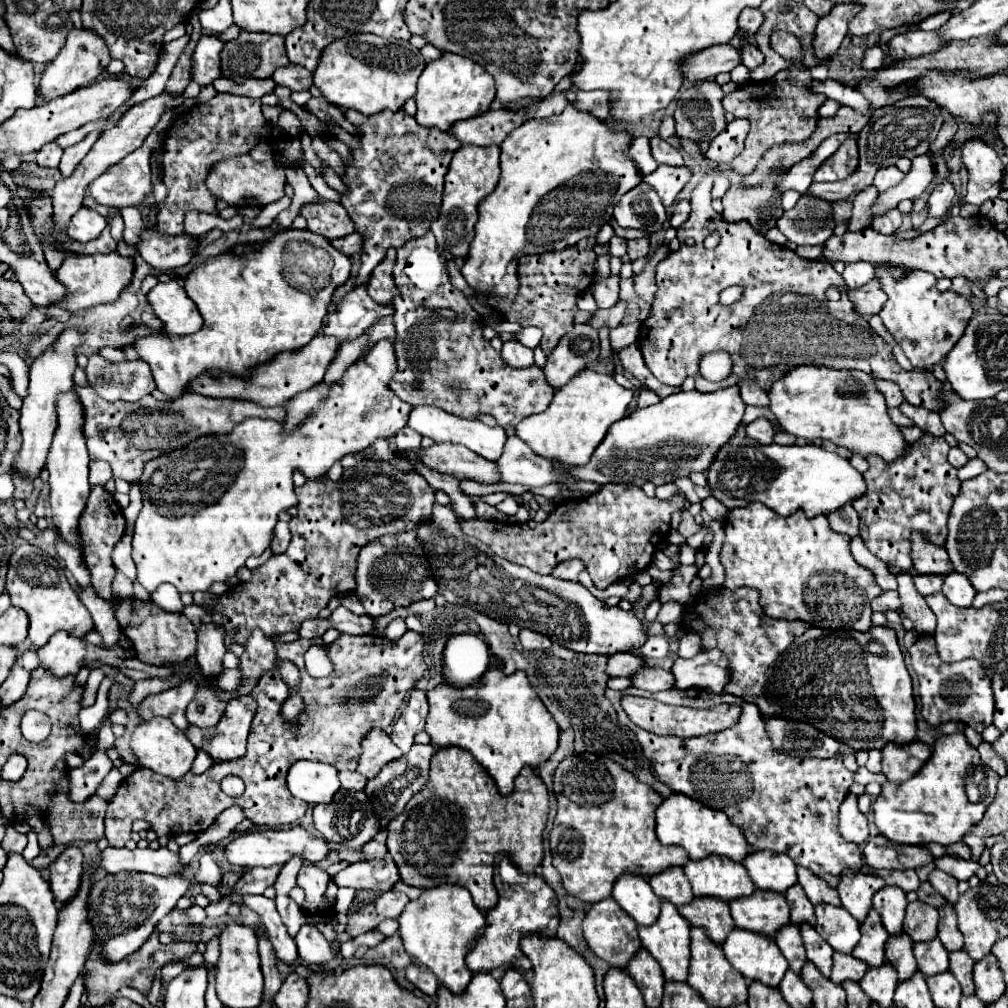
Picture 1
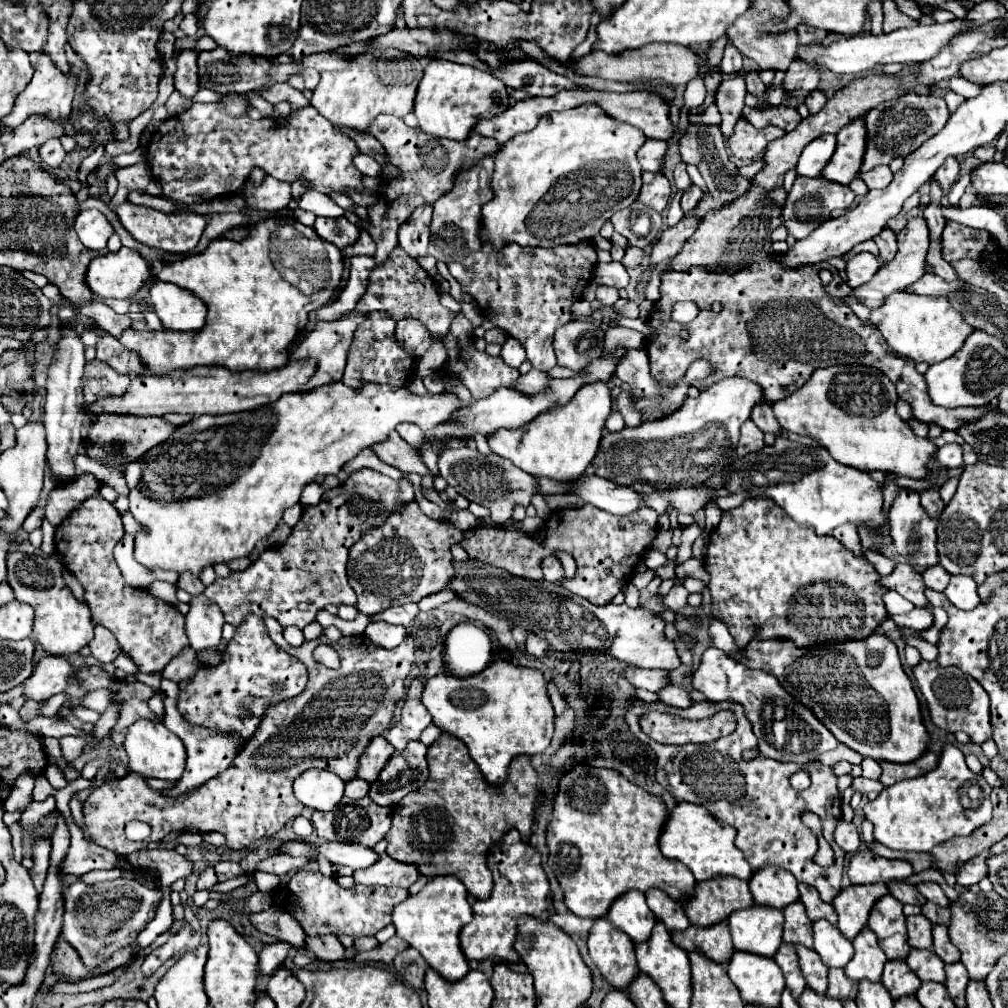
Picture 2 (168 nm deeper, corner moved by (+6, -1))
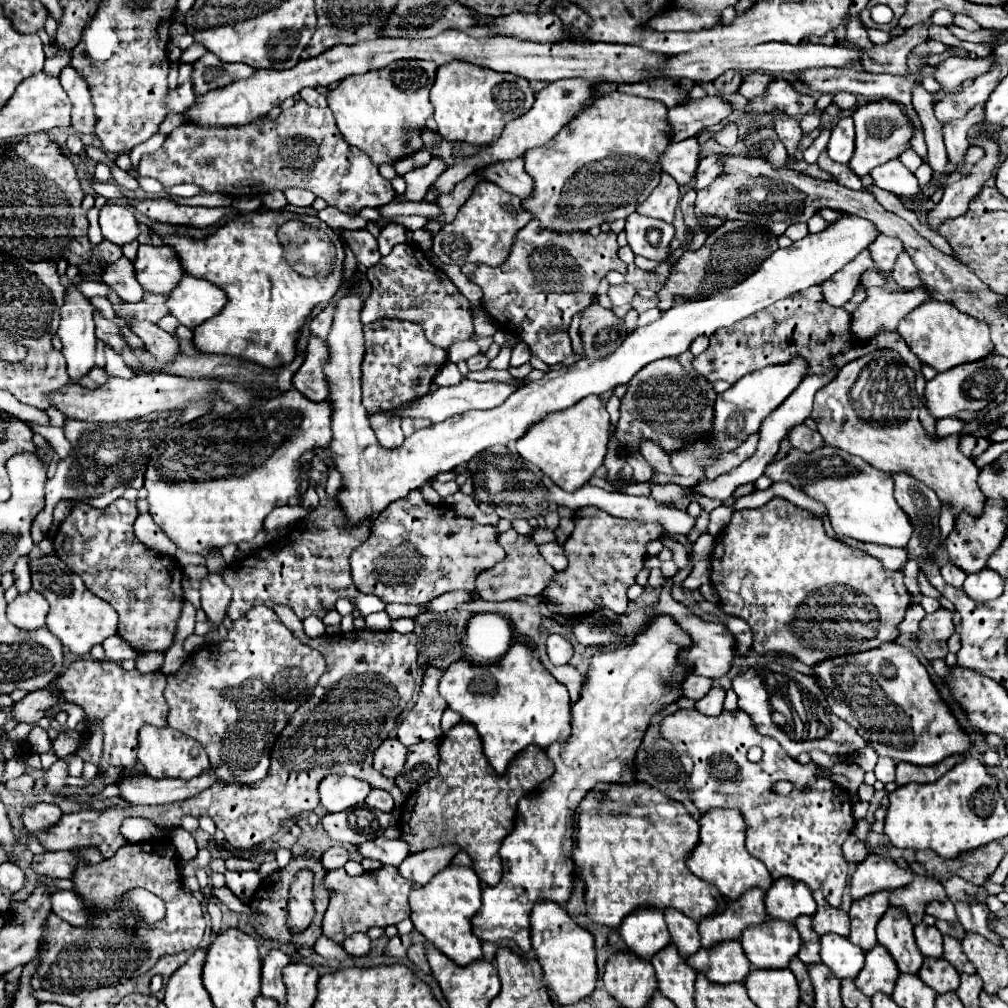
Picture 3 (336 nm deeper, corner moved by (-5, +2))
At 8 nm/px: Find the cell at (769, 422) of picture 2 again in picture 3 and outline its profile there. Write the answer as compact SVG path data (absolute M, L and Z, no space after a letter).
M798 424L796 428L792 428L790 434L788 434L788 440L800 452L814 452L816 448L822 448L824 446L822 436L816 430L808 428L806 424Z

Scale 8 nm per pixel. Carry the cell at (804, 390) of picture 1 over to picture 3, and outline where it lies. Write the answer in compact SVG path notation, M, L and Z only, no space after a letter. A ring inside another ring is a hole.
M874 350L866 356L848 362L834 382L816 392L814 410L810 418L818 424L818 430L826 444L860 456L874 468L884 470L888 474L906 472L924 482L938 494L942 504L952 506L954 520L958 520L962 512L970 516L982 514L986 496L978 488L980 468L968 456L962 456L962 452L958 450L960 436L930 438L924 432L918 420L914 370L894 350ZM870 362L874 368L878 368L878 386L872 397L871 383L875 377L871 376L870 379L871 371L868 367L864 368ZM858 399L863 408L872 410L872 418L864 418L860 410L852 406L852 400Z

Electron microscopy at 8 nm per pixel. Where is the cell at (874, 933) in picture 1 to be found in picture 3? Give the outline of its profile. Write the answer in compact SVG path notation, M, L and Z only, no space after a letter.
M878 944L872 948L872 952L866 954L866 964L864 964L862 972L858 974L858 978L854 980L854 984L868 998L872 998L876 992L890 996L898 974L900 972L898 972L892 956Z

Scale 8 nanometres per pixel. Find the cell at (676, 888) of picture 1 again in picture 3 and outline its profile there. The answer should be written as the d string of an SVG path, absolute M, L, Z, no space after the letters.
M666 910L664 912L668 932L672 936L672 944L678 948L678 952L688 958L700 948L700 936L698 936L698 924L694 920L688 920L678 910Z

